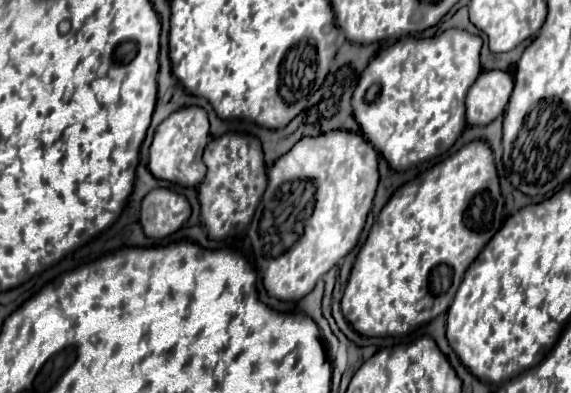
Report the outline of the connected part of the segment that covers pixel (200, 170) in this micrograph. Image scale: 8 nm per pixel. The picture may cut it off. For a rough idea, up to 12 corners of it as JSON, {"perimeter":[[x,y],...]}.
{"perimeter":[[202,106],[172,112],[156,130],[148,168],[196,186],[210,140]]}

